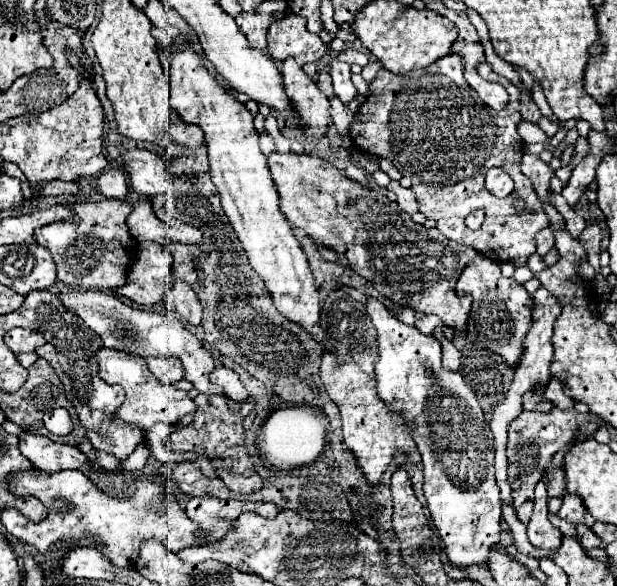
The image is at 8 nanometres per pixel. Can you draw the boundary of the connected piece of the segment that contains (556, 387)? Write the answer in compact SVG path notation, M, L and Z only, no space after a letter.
M551 379L551 381L547 383L545 399L549 399L549 401L551 401L555 407L559 407L559 409L571 409L573 403L575 403L571 397L567 397L567 395L563 393L563 387L561 387L561 383L557 383L557 379Z

